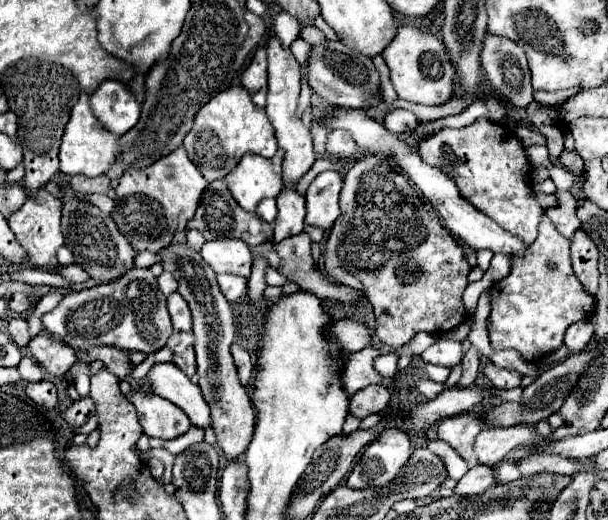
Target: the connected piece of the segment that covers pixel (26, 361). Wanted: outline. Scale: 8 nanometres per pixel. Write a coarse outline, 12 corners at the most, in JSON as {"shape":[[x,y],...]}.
{"shape":[[31,355],[21,359],[17,371],[25,381],[45,379]]}

